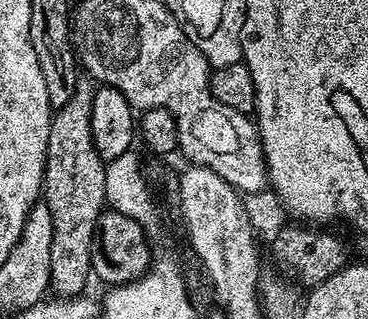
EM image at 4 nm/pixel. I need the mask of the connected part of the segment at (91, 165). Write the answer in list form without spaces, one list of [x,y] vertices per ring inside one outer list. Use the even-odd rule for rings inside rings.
[[[79,78],[68,105],[53,112],[48,129],[48,149],[46,168],[42,178],[44,202],[48,213],[52,213],[52,265],[50,266],[50,291],[57,298],[73,299],[81,296],[86,282],[92,279],[90,254],[94,252],[94,231],[98,228],[98,218],[107,206],[106,202],[106,163],[96,153],[92,145],[92,97],[96,87],[89,78]]]

